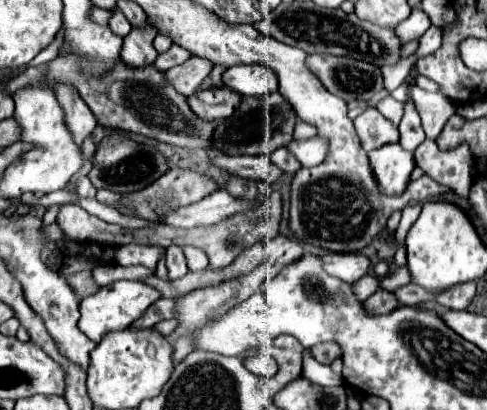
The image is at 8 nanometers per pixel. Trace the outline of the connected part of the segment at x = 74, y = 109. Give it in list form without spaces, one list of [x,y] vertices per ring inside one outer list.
[[[56,87],[56,99],[64,111],[64,121],[66,127],[74,139],[74,143],[80,147],[84,143],[84,139],[92,133],[92,129],[98,125],[94,113],[86,107],[86,103],[82,99],[78,99],[78,95],[74,95],[72,87]]]

